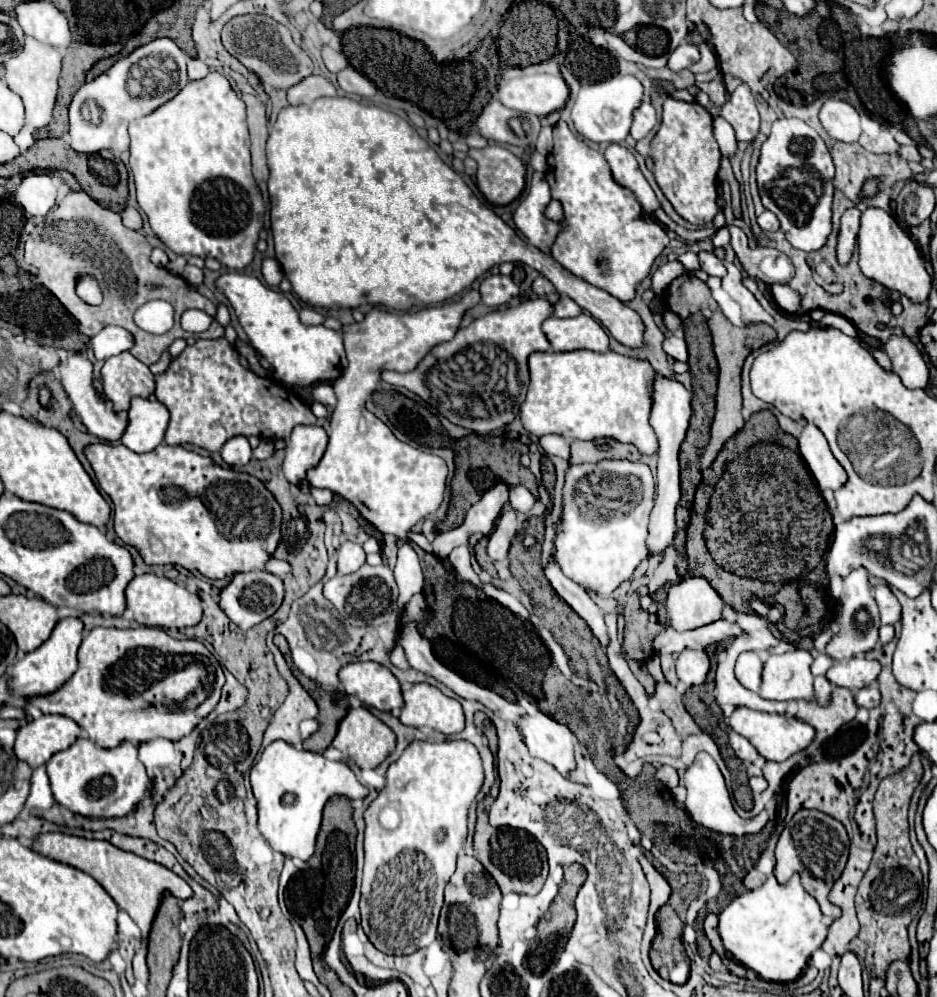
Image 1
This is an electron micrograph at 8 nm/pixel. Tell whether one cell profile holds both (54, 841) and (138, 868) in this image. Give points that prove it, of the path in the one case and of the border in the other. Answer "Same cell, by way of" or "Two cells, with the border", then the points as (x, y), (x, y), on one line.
Same cell, by way of (112, 865)

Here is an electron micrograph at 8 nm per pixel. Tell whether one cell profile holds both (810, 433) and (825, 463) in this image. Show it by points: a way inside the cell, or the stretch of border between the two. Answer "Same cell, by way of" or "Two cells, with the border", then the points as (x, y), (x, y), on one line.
Same cell, by way of (820, 448)

